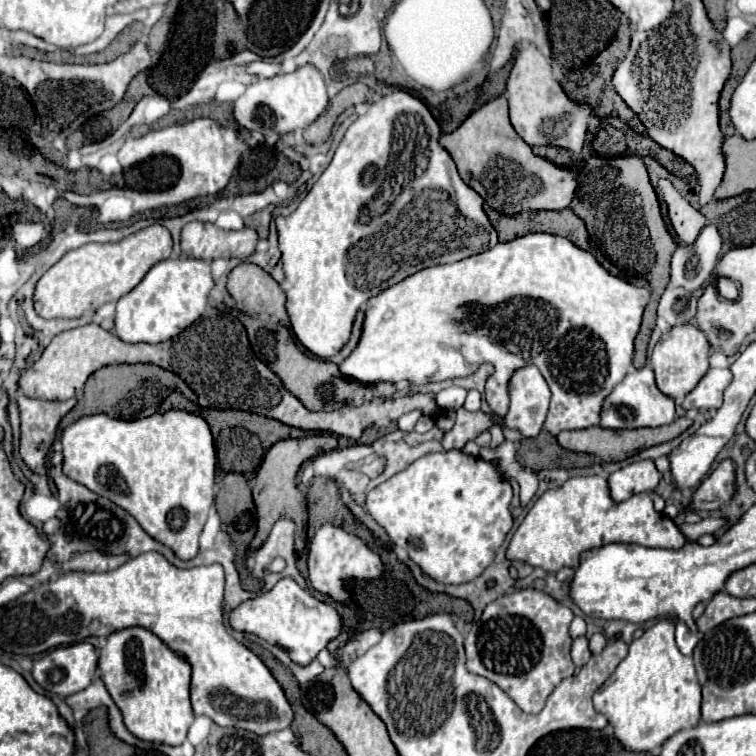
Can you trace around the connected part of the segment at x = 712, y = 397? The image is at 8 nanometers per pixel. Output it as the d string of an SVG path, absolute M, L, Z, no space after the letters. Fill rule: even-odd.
M708 369L708 373L700 379L700 383L686 395L682 407L710 411L722 405L722 393L732 381L730 369Z

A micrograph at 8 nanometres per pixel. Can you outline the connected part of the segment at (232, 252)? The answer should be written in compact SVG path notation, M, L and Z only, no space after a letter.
M192 221L186 223L180 233L180 249L188 257L212 261L218 257L248 257L258 243L258 235L252 227L240 231L224 231L212 223Z

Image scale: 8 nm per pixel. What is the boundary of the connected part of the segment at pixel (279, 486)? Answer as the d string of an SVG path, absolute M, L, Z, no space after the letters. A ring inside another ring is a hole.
M310 435L304 439L284 439L284 441L278 441L276 445L270 447L270 451L264 457L264 463L260 465L260 469L254 477L252 497L254 497L254 505L256 505L258 523L256 523L256 535L250 541L248 551L256 551L262 547L272 525L280 517L294 519L298 523L298 537L302 537L304 527L306 527L306 499L296 487L296 473L304 461L308 461L324 451L332 451L336 447L338 447L338 439L334 435Z

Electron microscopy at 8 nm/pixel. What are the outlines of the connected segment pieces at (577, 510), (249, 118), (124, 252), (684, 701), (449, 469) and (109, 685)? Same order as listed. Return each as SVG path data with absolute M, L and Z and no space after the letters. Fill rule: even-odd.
M592 475L572 477L562 487L548 489L516 529L506 555L510 561L520 559L532 567L542 567L548 573L556 573L562 567L576 569L584 549L602 547L606 543L638 543L644 547L682 549L686 545L686 537L670 517L654 511L650 493L632 495L628 501L614 503L608 481L600 475Z
M304 65L294 73L276 75L272 79L258 79L256 83L248 85L246 93L234 101L232 113L236 123L248 131L256 129L264 131L274 127L276 133L286 135L296 129L308 127L312 121L318 119L318 115L326 109L326 105L328 105L328 95L320 71L312 65Z
M150 225L118 243L86 243L68 251L52 265L34 287L34 309L44 319L78 319L88 309L98 309L108 301L118 301L130 293L158 261L172 253L170 231L162 225Z
M668 615L656 621L644 631L640 639L634 639L628 655L620 661L616 671L606 679L606 683L594 693L594 709L602 713L614 729L614 737L628 751L656 751L662 743L680 729L698 725L700 721L700 683L696 679L696 669L692 657L678 651L674 641L674 617Z
M458 449L444 453L428 453L416 459L408 469L396 473L388 481L380 483L366 493L366 511L388 533L394 545L408 551L408 557L434 581L446 585L460 585L476 579L496 557L496 551L504 543L512 529L510 515L512 487L500 477L496 467L480 457L466 455Z
M130 627L112 633L98 657L100 677L122 713L124 725L140 741L180 745L194 721L190 705L190 665L170 651L154 633Z

